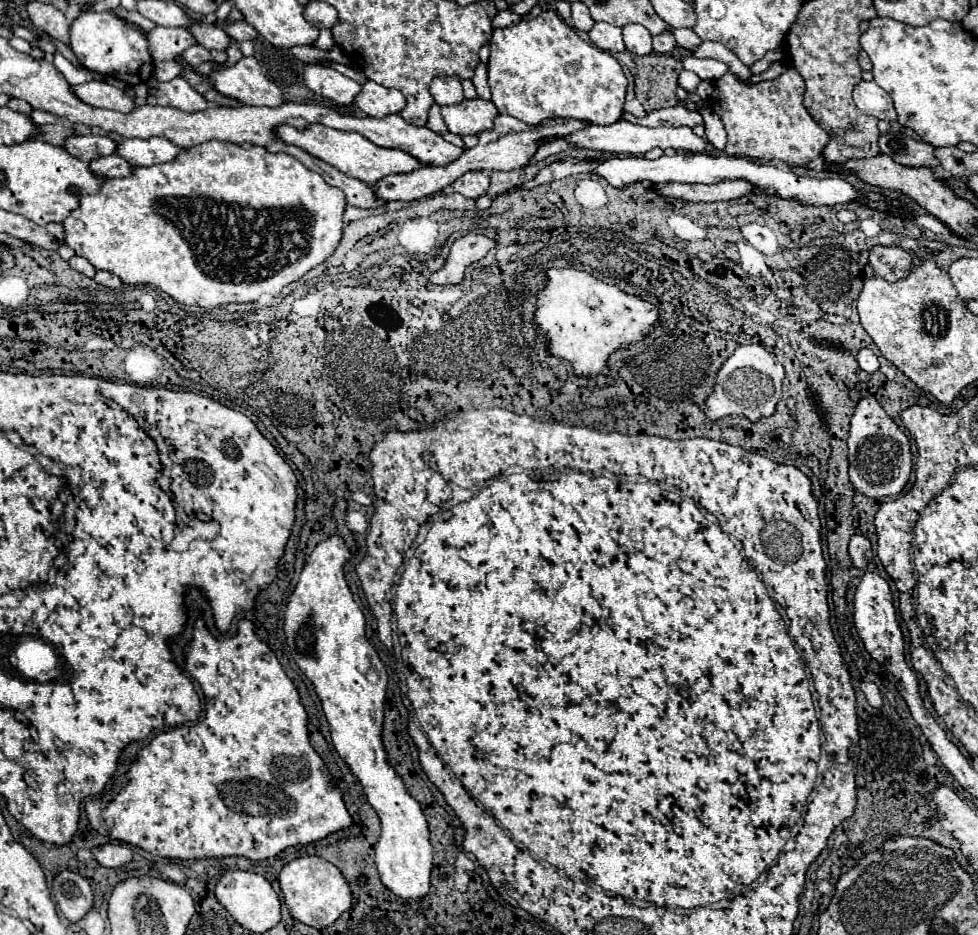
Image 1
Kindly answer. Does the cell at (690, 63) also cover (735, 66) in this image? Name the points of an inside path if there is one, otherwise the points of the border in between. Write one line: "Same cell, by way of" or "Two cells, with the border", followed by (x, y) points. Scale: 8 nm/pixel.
Two cells, with the border (693, 55), (695, 57), (700, 58), (718, 59), (729, 68), (729, 72)

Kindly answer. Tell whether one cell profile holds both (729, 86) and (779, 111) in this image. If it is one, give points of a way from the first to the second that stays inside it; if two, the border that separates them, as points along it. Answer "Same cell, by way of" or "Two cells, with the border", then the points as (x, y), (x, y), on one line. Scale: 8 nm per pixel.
Same cell, by way of (766, 104)

